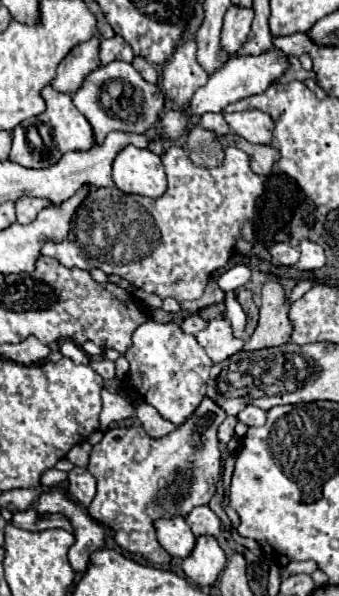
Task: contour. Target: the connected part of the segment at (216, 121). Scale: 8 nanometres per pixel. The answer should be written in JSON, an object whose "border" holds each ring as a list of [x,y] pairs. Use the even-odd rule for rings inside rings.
{"border":[[[204,114],[204,116],[200,118],[200,122],[202,122],[202,128],[212,130],[212,132],[218,134],[218,136],[224,136],[224,134],[230,132],[230,128],[228,128],[226,120],[222,118],[222,114]]]}

